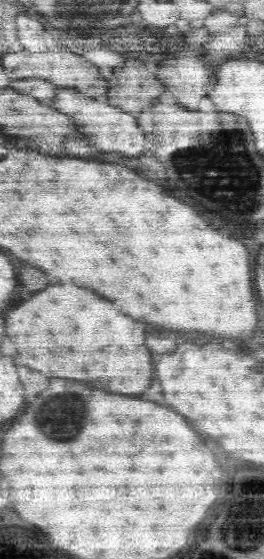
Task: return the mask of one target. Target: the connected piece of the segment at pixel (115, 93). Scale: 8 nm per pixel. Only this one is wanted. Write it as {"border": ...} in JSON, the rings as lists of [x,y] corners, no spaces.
{"border":[[[126,59],[123,74],[115,74],[119,88],[108,90],[108,101],[112,106],[138,118],[143,108],[155,103],[154,99],[164,91],[164,86],[147,71],[139,59]]]}

